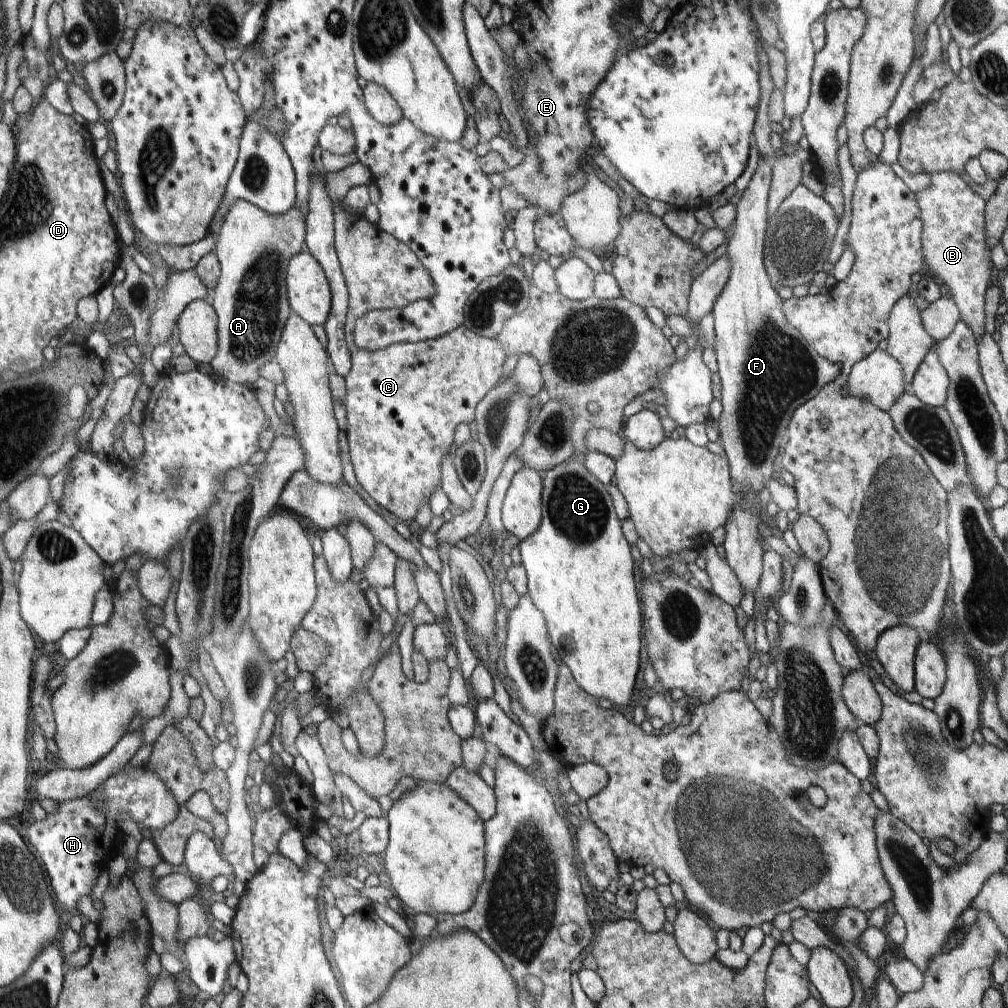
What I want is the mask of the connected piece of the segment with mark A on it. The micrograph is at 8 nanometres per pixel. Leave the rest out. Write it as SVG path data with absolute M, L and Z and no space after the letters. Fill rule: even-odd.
M236 200L228 207L219 227L214 252L221 266L221 275L209 298L218 322L218 352L211 362L215 376L250 386L258 380L262 364L274 362L276 347L292 312L286 290L286 264L292 256L300 253L305 234L306 217L298 206L293 206L284 215L273 217L246 200Z

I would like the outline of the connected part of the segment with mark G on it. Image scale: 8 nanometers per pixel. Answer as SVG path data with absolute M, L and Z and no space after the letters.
M579 457L573 460L563 462L554 466L546 472L543 479L542 504L541 504L541 524L534 534L526 537L520 542L518 548L521 554L521 563L526 570L527 576L527 593L534 606L542 611L548 636L554 648L558 651L560 660L570 669L572 676L575 678L578 686L594 696L594 698L605 702L612 702L614 706L628 706L634 686L636 686L636 674L640 670L640 650L642 650L642 624L643 614L640 611L640 600L638 590L636 590L636 580L634 580L634 561L630 554L630 544L622 534L621 521L615 513L613 500L608 492L608 485L602 484L596 480L586 468Z

